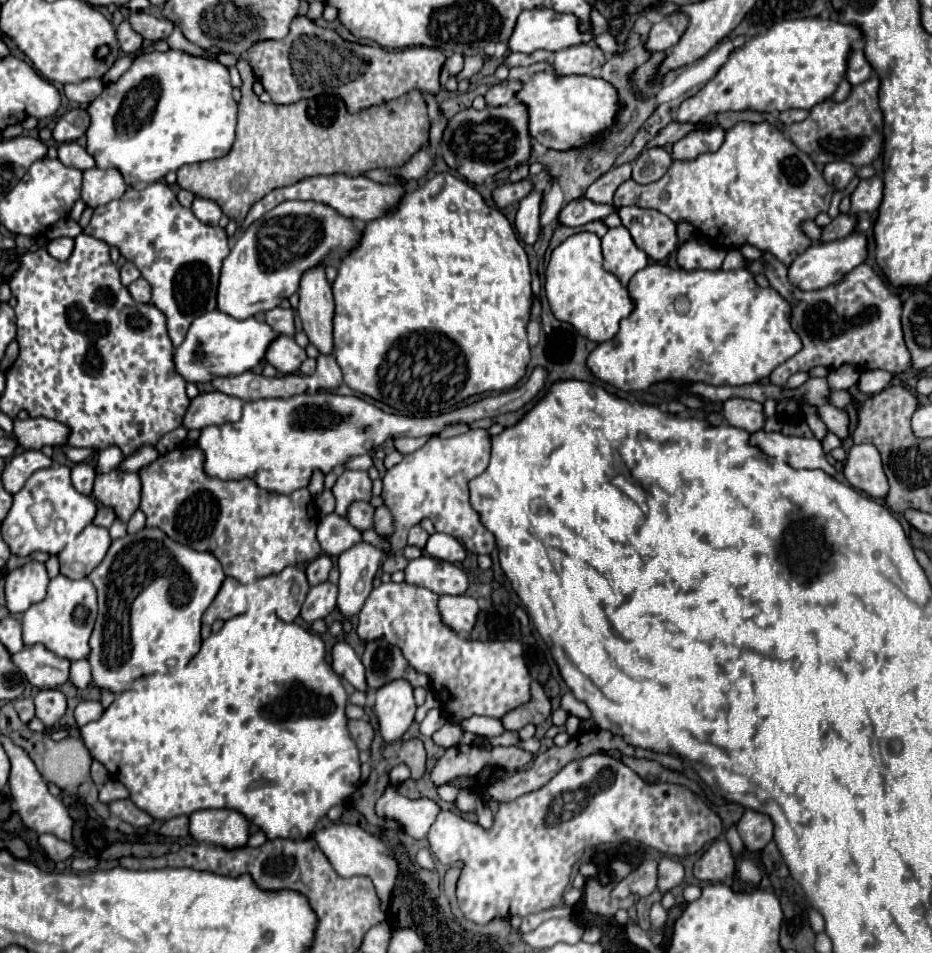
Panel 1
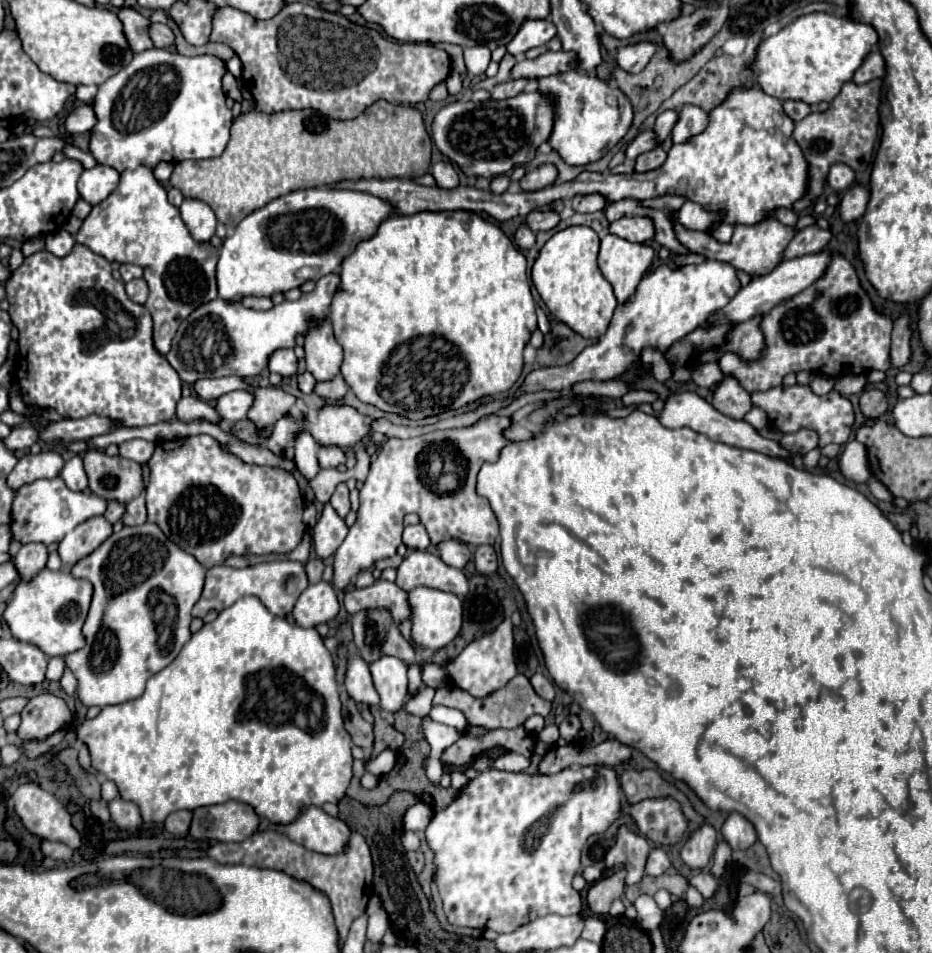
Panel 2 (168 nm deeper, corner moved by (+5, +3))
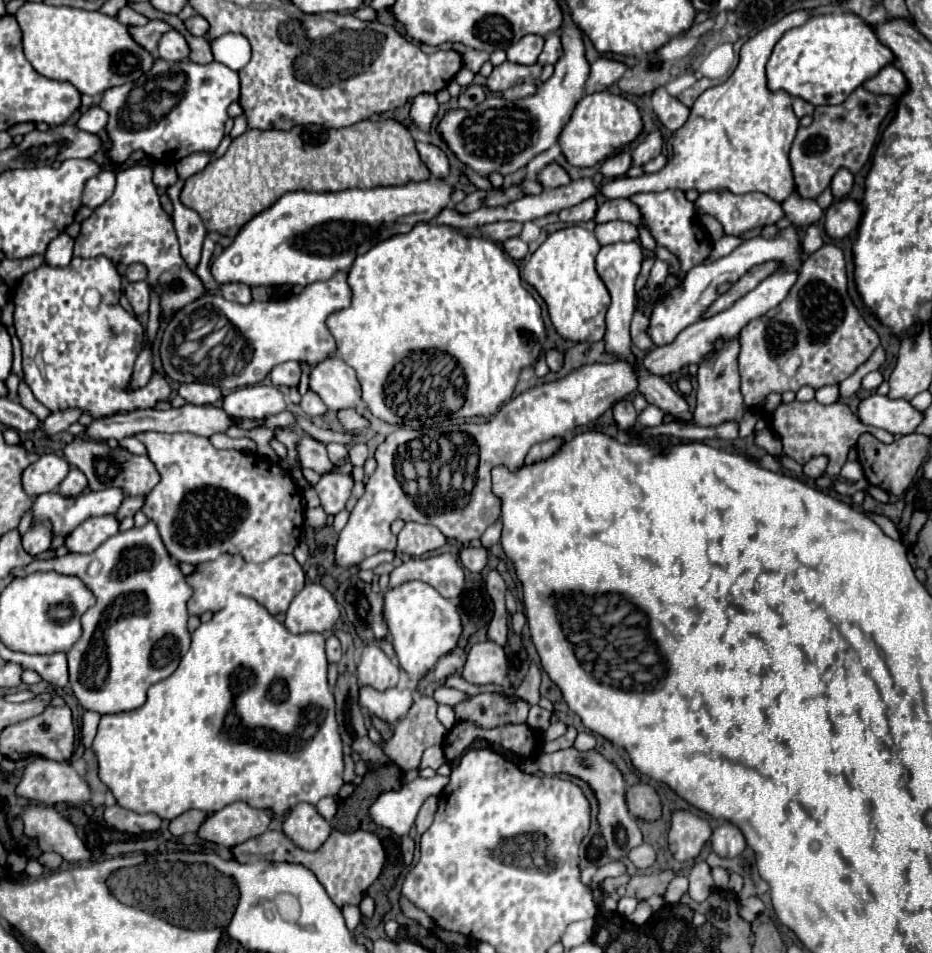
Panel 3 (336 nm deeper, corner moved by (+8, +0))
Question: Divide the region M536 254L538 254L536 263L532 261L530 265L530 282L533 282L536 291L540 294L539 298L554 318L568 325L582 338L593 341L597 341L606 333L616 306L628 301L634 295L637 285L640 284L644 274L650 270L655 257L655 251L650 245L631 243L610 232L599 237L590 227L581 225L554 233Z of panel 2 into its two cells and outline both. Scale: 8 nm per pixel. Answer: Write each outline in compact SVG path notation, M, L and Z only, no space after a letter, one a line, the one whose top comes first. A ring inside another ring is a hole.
M568 227L554 233L537 251L536 263L532 261L530 265L530 282L533 282L549 313L582 338L593 341L606 333L619 305L612 284L604 278L597 262L600 242L601 238L590 227Z
M610 232L600 236L597 262L604 278L612 284L618 304L634 295L644 274L650 270L655 251L650 245L631 243Z

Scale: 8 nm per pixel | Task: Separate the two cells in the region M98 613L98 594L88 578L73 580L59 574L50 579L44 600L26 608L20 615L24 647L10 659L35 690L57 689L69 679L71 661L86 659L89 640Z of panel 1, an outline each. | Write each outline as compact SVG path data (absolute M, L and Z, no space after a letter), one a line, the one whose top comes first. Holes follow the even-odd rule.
M60 573L56 578L50 579L44 600L37 601L21 613L23 644L43 644L54 656L65 660L86 659L97 613L98 594L89 577L73 580Z
M43 644L24 645L23 649L11 655L10 659L35 690L57 689L69 679L71 661L54 656Z

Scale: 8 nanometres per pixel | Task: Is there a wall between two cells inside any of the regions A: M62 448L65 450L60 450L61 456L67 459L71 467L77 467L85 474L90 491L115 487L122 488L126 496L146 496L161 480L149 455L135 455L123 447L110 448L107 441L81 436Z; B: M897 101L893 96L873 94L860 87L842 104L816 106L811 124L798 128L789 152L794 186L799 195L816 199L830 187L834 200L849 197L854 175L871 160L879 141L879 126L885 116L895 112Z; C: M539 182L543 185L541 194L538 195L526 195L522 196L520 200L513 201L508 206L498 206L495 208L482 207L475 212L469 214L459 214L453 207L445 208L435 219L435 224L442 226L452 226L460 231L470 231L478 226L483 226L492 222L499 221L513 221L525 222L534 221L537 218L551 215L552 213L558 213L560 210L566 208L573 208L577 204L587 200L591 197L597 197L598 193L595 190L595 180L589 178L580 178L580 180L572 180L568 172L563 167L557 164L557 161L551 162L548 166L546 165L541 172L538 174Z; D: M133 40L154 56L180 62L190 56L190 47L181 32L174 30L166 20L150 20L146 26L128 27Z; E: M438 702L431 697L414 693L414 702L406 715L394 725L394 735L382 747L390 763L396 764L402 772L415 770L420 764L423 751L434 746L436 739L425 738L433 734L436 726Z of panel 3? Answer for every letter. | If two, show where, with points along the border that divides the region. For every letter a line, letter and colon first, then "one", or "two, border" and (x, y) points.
A: one
B: two, border (854, 174), (846, 167), (841, 167), (832, 176), (829, 182), (830, 186)
C: two, border (572, 181), (564, 185), (544, 189)
D: two, border (173, 30), (167, 31), (158, 41), (157, 55)
E: one

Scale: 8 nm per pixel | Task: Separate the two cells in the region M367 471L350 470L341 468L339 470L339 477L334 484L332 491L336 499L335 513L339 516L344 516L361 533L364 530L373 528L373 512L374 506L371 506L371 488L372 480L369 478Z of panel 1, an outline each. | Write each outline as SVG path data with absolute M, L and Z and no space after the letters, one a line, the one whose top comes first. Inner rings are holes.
M341 468L332 491L336 499L335 513L346 517L347 509L354 501L371 501L372 480L367 471Z
M354 501L347 509L346 518L361 533L373 528L374 506L370 502Z

